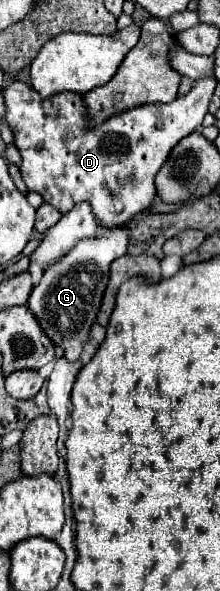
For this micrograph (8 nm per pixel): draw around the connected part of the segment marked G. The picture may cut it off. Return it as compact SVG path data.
M119 227L113 231L99 231L95 239L77 243L69 255L45 271L39 285L35 285L31 291L29 309L39 319L47 337L57 347L63 347L63 355L67 359L79 359L83 353L83 343L87 341L89 329L95 323L95 315L107 285L109 265L127 253L129 233L131 231L127 231L127 227Z

